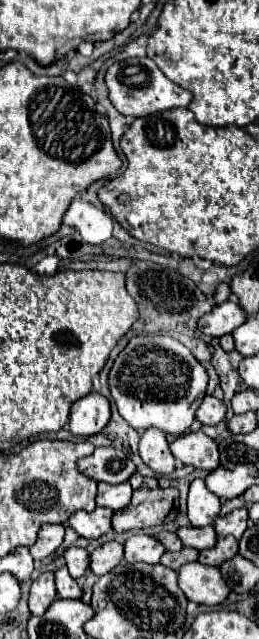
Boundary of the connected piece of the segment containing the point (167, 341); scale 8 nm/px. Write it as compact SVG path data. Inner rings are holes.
M138 335L132 337L130 343L124 347L124 351L116 357L112 371L110 371L110 393L112 399L120 411L120 415L126 419L130 427L136 431L146 431L150 427L162 429L168 435L184 435L190 431L190 425L196 417L196 409L200 407L202 399L206 397L206 385L208 385L208 373L206 369L194 359L188 347L184 347L180 341L176 341L170 335Z

